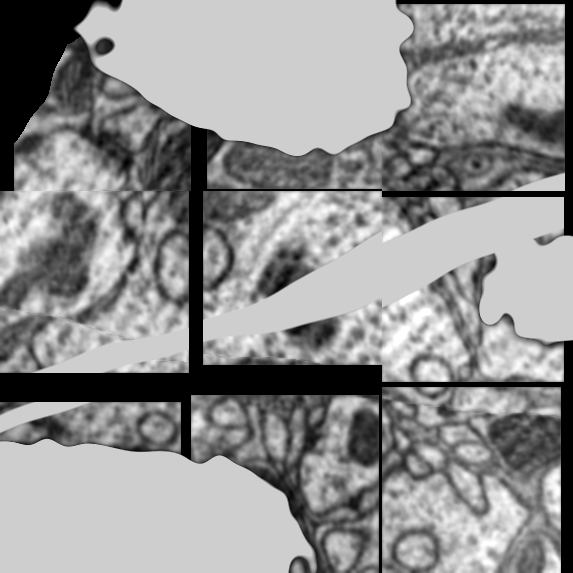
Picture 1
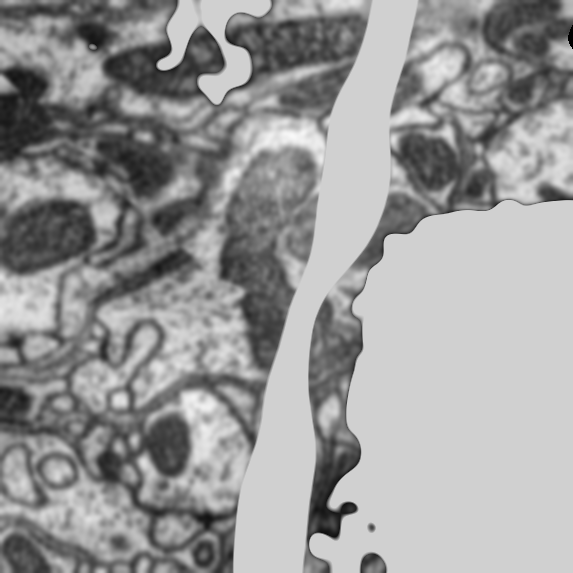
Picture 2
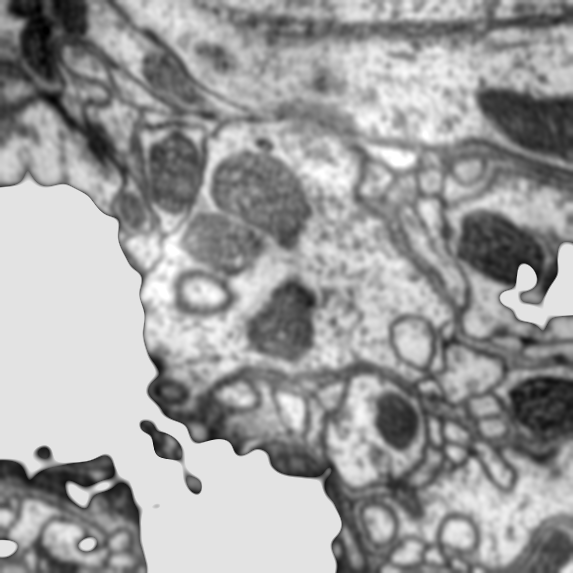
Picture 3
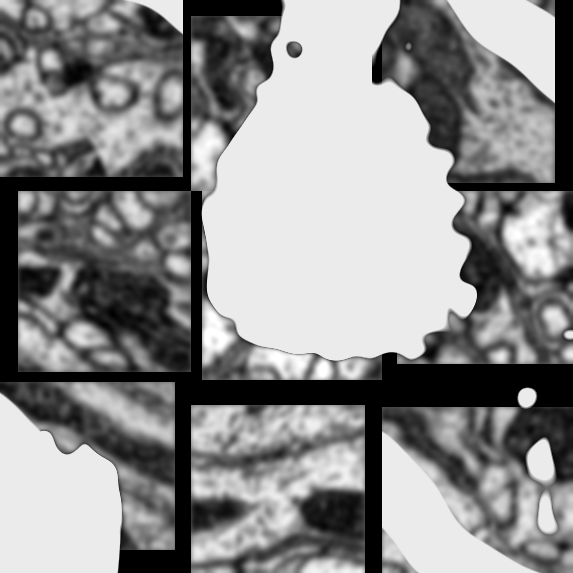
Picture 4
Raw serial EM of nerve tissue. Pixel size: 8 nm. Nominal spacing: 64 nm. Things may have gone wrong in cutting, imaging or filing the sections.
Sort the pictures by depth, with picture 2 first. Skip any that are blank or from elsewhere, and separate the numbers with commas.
2, 4, 3, 1

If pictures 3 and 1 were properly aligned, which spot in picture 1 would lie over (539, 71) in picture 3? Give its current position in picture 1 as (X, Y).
(542, 81)

